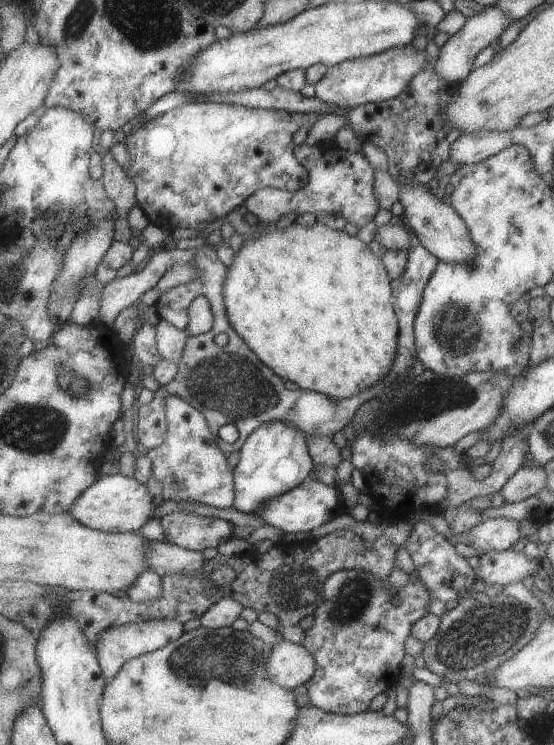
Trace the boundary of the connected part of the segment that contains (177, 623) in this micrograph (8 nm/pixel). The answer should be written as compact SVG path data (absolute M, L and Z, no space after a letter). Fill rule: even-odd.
M181 619L178 620L153 620L145 623L132 623L126 626L114 626L113 629L106 630L101 634L98 642L97 652L101 658L102 668L108 680L111 682L117 674L135 658L157 651L172 643L174 640L182 638L186 634L186 626Z

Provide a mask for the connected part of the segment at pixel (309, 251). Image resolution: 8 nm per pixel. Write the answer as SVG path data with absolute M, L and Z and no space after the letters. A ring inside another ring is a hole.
M297 222L288 228L268 229L259 236L246 240L244 248L235 256L232 266L229 267L230 274L226 278L226 306L228 306L230 322L240 332L242 338L253 346L260 358L270 368L282 375L285 380L291 380L302 389L310 389L324 393L336 399L350 398L354 394L360 394L371 386L377 385L386 378L393 368L394 358L398 350L398 317L396 306L394 306L392 279L386 270L385 263L381 257L376 256L373 250L357 236L349 235L344 229L336 230L326 224L316 222L313 226L305 226Z

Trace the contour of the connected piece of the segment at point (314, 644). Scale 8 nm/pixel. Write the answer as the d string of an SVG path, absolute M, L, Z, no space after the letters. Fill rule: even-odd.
M362 569L341 570L336 572L326 582L324 602L318 608L315 624L306 632L304 644L318 660L318 672L313 680L306 685L310 704L337 715L366 714L370 706L374 706L374 698L380 692L398 684L400 678L402 658L405 655L406 638L411 634L414 622L428 614L430 604L430 590L416 577L414 582L408 581L404 588L396 588L388 580L380 580L377 576ZM390 594L398 596L399 603L394 603Z

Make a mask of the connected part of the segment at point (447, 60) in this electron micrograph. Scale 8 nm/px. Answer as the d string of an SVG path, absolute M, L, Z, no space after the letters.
M496 5L483 7L482 12L468 17L464 26L452 36L449 36L447 42L440 48L438 57L432 62L434 72L446 80L446 84L450 82L454 86L454 82L462 82L470 76L472 68L474 68L474 59L480 52L491 46L494 41L502 36L502 32L506 32L506 28L514 22L514 18L510 18L508 14L504 14Z

